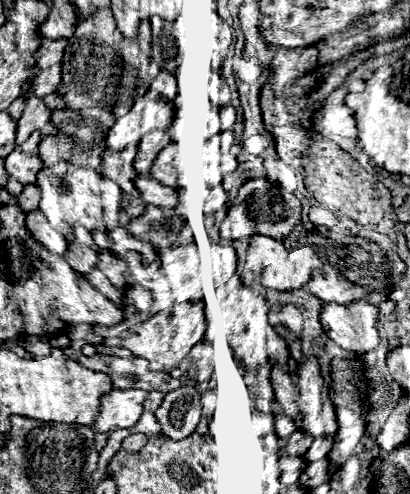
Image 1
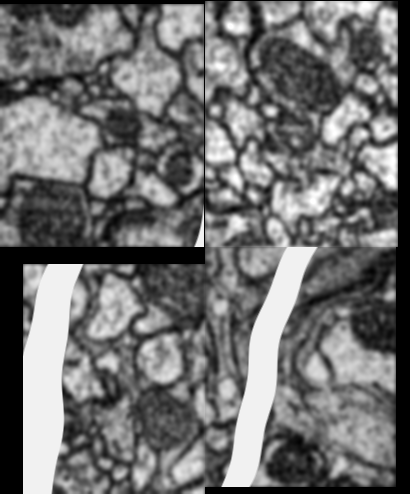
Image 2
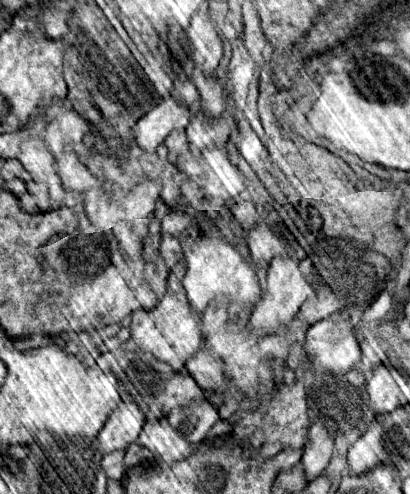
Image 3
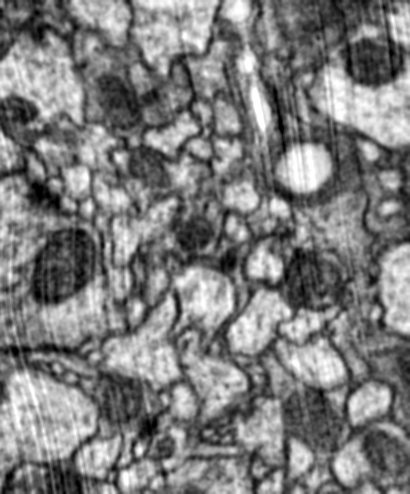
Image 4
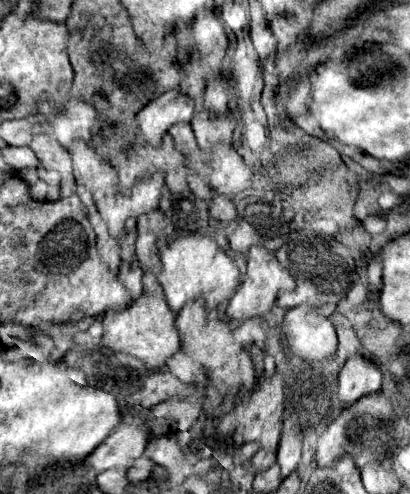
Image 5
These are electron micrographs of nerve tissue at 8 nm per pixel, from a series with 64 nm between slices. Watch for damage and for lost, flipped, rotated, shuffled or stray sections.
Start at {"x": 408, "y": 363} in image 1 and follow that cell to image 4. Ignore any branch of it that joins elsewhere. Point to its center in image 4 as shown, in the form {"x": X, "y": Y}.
{"x": 371, "y": 402}

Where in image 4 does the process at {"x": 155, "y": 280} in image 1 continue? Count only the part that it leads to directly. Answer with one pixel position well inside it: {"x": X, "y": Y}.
{"x": 208, "y": 300}

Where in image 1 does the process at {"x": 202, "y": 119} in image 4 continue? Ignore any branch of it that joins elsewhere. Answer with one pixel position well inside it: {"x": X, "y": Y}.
{"x": 166, "y": 84}

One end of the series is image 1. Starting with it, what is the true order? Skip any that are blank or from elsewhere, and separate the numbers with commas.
1, 2, 3, 5, 4

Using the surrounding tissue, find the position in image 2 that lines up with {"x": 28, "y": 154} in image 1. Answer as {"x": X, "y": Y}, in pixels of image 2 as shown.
{"x": 254, "y": 155}

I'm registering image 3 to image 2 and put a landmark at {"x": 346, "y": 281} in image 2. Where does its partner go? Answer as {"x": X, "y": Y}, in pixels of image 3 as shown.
{"x": 345, "y": 35}

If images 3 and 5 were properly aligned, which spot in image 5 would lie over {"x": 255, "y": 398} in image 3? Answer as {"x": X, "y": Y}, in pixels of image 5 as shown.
{"x": 237, "y": 389}

